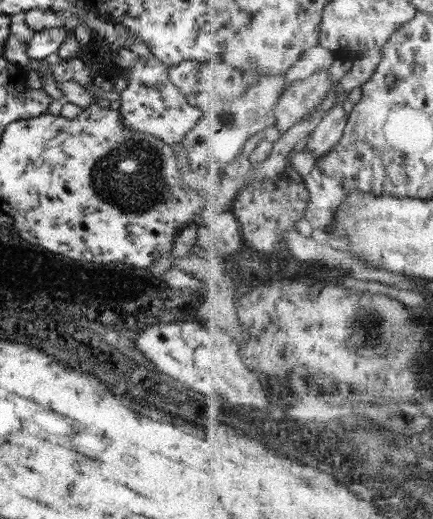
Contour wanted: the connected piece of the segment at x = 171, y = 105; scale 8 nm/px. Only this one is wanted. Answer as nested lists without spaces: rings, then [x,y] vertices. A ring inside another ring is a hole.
[[[140,59],[124,71],[108,69],[115,76],[124,75],[127,86],[119,93],[120,106],[116,110],[123,126],[131,130],[152,134],[169,145],[180,143],[184,134],[195,126],[201,116],[201,109],[191,106],[184,94],[168,80],[168,67],[151,59]]]

